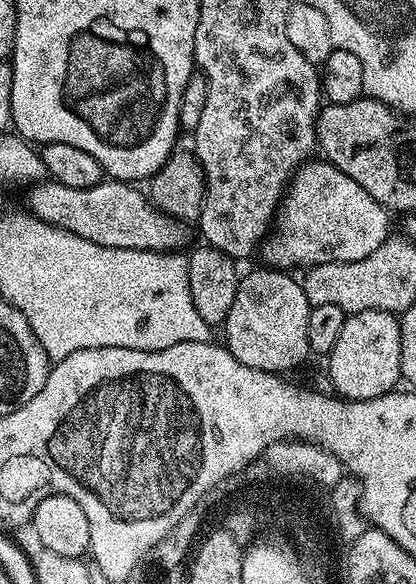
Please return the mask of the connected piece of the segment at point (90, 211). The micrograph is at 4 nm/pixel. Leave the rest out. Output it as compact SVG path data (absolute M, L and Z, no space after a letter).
M47 179L42 183L30 186L27 193L27 205L32 217L38 221L44 221L55 225L59 229L69 231L81 239L89 239L89 243L97 243L101 247L117 247L118 249L144 249L154 253L165 253L168 251L179 251L187 241L188 226L182 221L176 221L174 217L165 215L151 204L151 198L142 188L126 181L104 179L97 183L97 187L65 187L61 183Z

